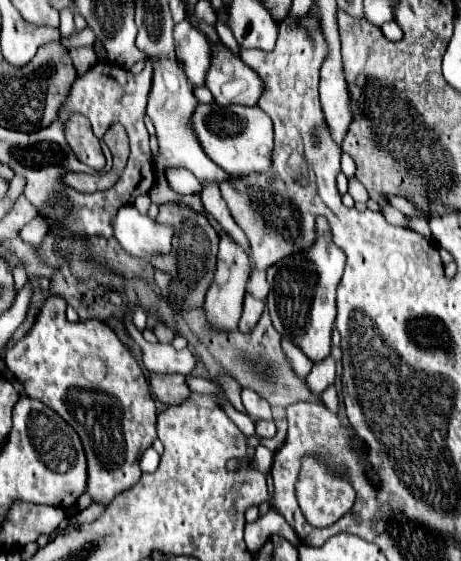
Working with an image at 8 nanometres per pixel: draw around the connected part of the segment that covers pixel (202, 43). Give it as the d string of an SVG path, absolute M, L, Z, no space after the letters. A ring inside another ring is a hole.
M181 21L179 25L175 25L173 37L177 59L181 61L187 79L195 87L203 87L207 69L211 67L211 47L207 39L199 31L195 31L189 21Z

